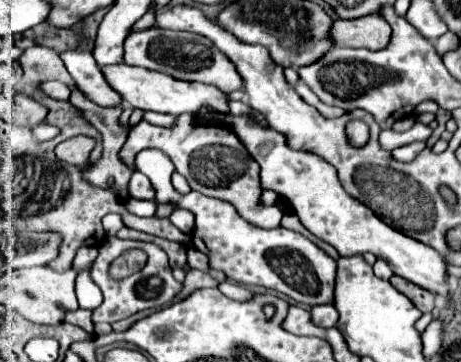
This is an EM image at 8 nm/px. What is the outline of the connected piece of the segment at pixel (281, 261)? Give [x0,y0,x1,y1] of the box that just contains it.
[135,149,335,305]

